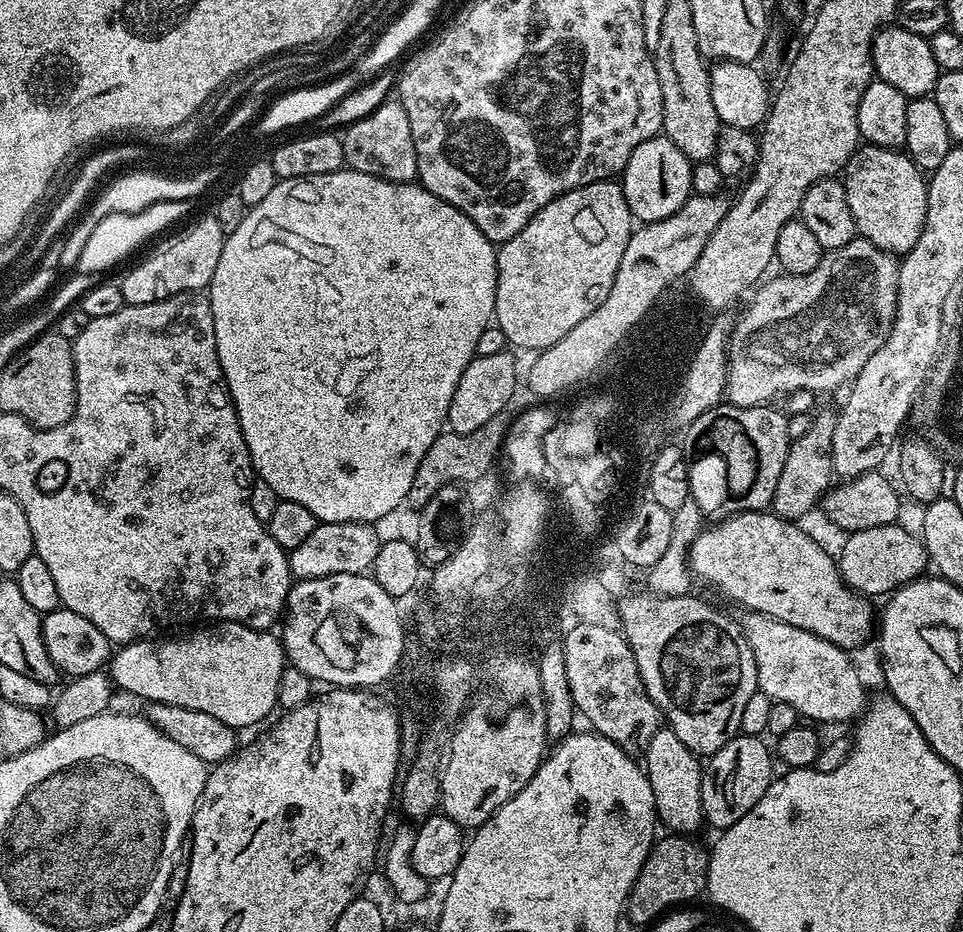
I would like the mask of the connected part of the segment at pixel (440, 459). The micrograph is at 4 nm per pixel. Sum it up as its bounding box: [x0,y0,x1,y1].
[406,411,510,510]

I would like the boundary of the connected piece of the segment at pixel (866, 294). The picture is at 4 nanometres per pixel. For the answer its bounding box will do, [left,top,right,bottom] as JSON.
[726,238,900,408]

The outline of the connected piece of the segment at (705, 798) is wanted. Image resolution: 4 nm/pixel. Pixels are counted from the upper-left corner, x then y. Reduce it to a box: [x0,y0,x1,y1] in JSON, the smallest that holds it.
[702,735,774,830]

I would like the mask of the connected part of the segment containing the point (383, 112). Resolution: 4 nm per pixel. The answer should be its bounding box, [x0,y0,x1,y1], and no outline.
[342,98,418,184]

